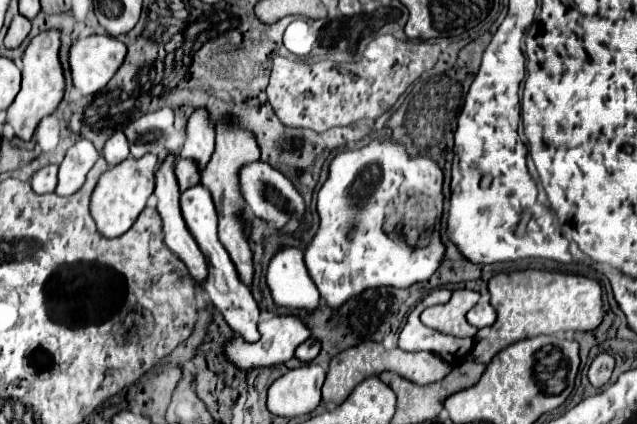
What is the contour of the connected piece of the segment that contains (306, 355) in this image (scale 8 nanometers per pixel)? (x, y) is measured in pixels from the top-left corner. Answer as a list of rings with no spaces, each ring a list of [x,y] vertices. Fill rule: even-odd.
[[[308,339],[308,341],[304,341],[304,343],[300,343],[300,345],[296,347],[294,357],[296,357],[298,361],[302,361],[302,363],[310,363],[310,361],[312,361],[312,359],[318,355],[318,351],[320,351],[318,341]]]

